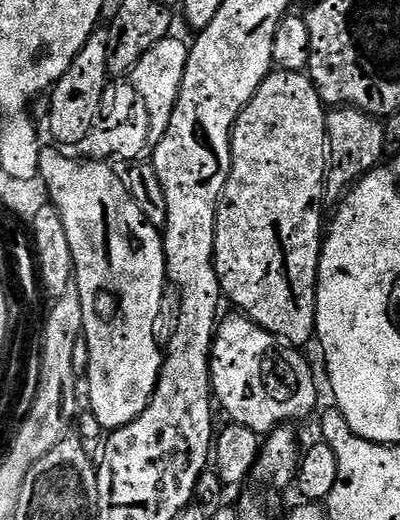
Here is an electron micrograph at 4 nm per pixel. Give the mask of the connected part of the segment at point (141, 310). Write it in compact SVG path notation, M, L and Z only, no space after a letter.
M53 145L46 146L41 153L40 177L46 182L49 190L49 198L52 206L57 208L59 217L63 221L63 229L67 229L67 245L71 245L73 254L73 269L75 272L75 286L79 289L79 301L83 301L83 343L89 346L89 407L97 418L101 427L116 429L125 427L135 417L139 417L149 407L153 400L153 394L157 388L157 382L161 376L161 364L163 362L163 351L157 343L157 327L160 321L160 306L163 300L163 293L167 286L167 272L165 270L165 245L163 235L158 228L149 223L144 213L140 211L139 205L133 200L129 192L126 180L121 179L105 163L92 163L89 159L68 159L60 155L58 148Z

